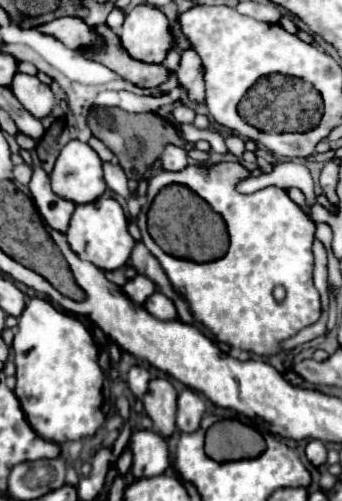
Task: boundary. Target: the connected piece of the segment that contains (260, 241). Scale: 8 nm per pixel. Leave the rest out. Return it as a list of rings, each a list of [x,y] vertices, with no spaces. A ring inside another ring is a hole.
[[[218,162],[210,166],[190,164],[180,172],[158,170],[148,182],[148,202],[152,202],[164,186],[184,184],[224,216],[230,248],[218,260],[200,264],[174,258],[154,244],[146,232],[146,222],[138,222],[138,226],[142,230],[142,242],[158,258],[174,290],[188,300],[194,318],[202,322],[216,340],[238,350],[270,356],[278,352],[282,340],[314,324],[322,312],[320,294],[312,284],[314,222],[290,200],[286,190],[278,186],[262,188],[250,196],[240,194],[236,184],[248,176],[250,172],[240,162]],[[278,284],[286,288],[284,302],[276,302],[272,296],[272,290]]]

